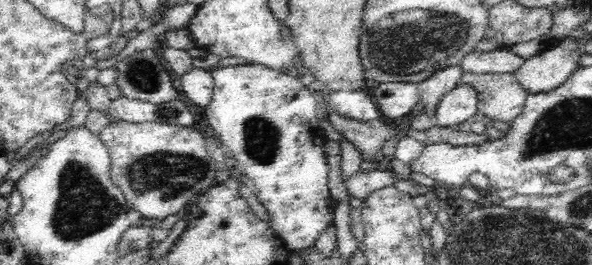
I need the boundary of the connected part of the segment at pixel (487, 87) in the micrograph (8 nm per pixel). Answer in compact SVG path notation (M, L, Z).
M464 72L459 84L468 84L477 92L478 113L511 124L523 111L527 93L518 85L515 74L474 74Z

